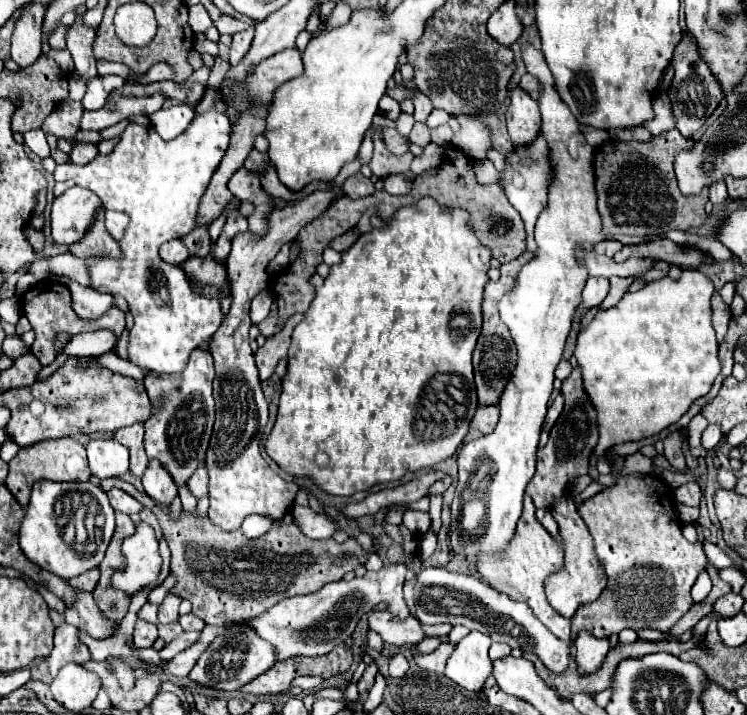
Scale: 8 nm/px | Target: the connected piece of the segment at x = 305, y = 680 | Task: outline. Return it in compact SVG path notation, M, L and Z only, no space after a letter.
M298 676L292 681L290 688L283 694L290 692L293 687L301 687L303 690L314 690L315 688L319 688L322 682L323 679L319 677Z

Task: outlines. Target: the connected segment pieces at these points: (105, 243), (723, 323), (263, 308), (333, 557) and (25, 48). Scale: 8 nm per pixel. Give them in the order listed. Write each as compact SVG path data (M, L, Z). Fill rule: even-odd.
M99 208L95 214L95 220L91 224L91 230L87 230L87 234L69 246L71 254L75 254L77 258L87 258L87 256L99 256L99 254L111 254L111 256L119 256L119 246L117 242L111 238L111 234L107 234L105 228L105 208Z
M719 292L713 294L711 306L713 306L713 326L715 326L715 330L717 330L717 338L719 338L719 344L721 344L721 342L725 340L725 334L727 334L727 328L729 328L731 308L721 300Z
M265 290L265 292L259 292L259 296L253 298L251 302L251 322L253 324L259 324L261 320L267 318L269 314L269 308L271 308L271 292Z
M121 478L101 480L101 488L105 492L121 488L155 512L171 548L171 572L177 576L177 586L171 592L187 598L193 604L193 614L205 624L223 626L227 620L257 618L257 614L267 612L283 598L317 592L321 586L341 580L345 572L365 562L365 552L353 538L347 538L343 544L337 544L333 538L311 540L295 524L289 524L251 540L241 530L225 532L209 520L205 528L199 528L195 514L181 514L181 520L173 522L169 520L169 508L159 508L147 494L137 492L133 484Z
M29 4L23 16L17 20L11 38L11 58L21 66L31 66L41 56L41 26L43 26L45 6Z

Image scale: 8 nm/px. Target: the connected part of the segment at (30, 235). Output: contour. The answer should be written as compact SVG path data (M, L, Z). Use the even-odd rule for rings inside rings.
M27 224L25 226L25 236L36 253L40 253L43 250L45 236L41 230L36 230L31 224Z

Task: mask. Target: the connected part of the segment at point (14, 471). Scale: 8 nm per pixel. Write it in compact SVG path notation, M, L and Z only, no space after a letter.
M57 438L57 440L43 440L33 446L25 446L17 452L17 456L9 462L9 476L5 480L5 486L11 490L11 494L17 498L17 502L25 508L29 504L29 492L35 480L57 480L57 482L67 482L67 480L83 480L87 482L91 478L89 466L87 466L87 456L85 456L85 446L75 442L73 438Z

